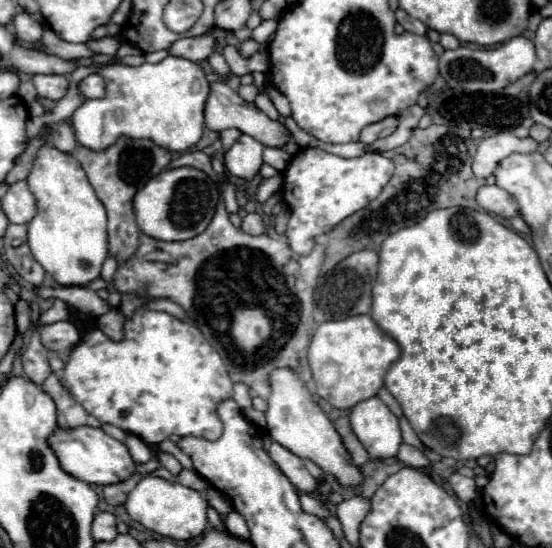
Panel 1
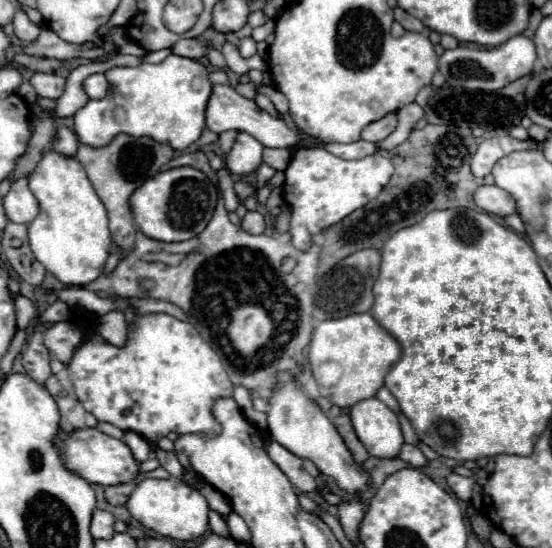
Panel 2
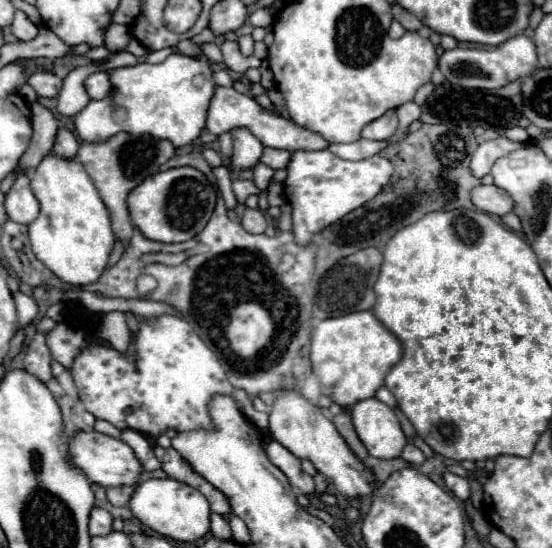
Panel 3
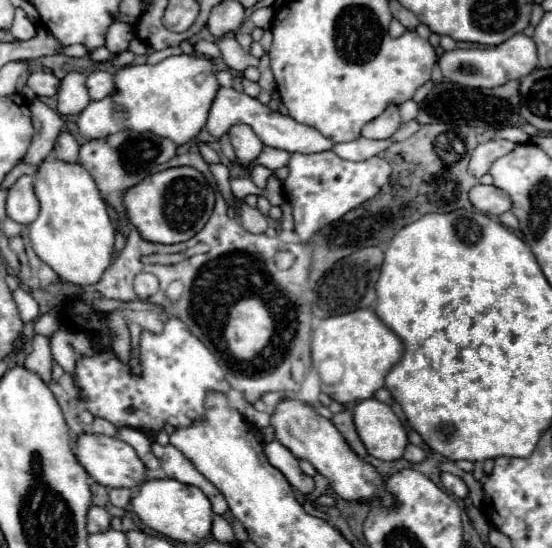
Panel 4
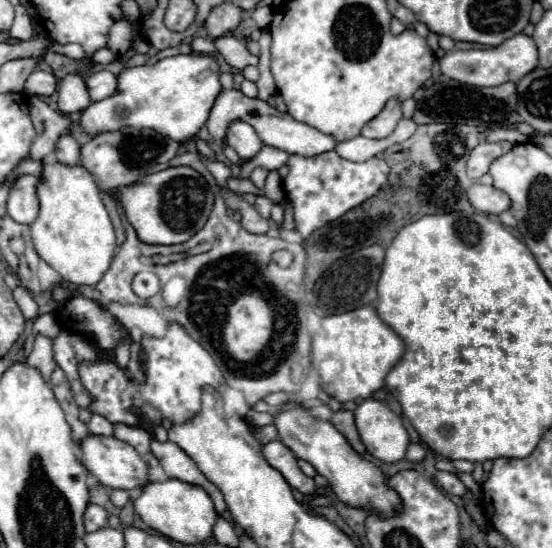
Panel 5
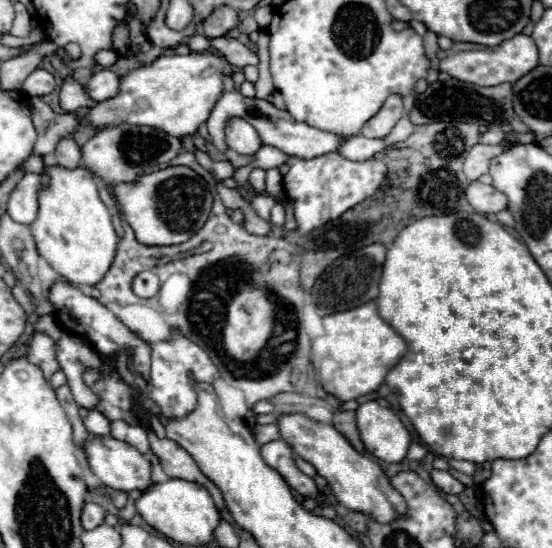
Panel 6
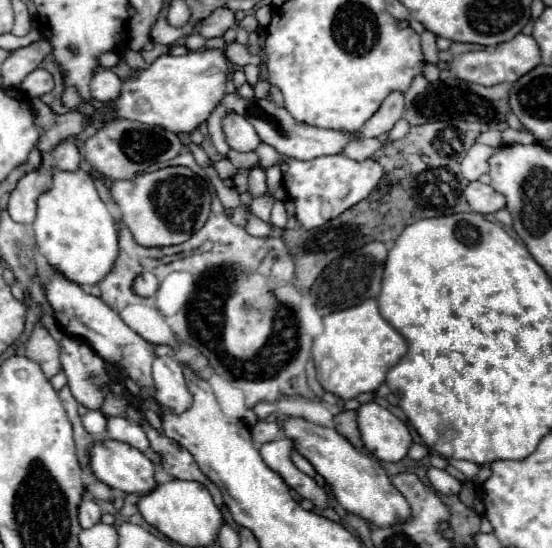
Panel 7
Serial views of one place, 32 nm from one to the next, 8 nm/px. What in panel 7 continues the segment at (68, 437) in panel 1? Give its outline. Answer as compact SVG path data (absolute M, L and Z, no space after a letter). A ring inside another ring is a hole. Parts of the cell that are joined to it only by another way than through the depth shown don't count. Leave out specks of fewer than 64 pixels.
M104 440L104 442L98 442L92 446L92 452L90 452L92 460L90 460L90 466L92 466L92 472L98 480L102 480L104 484L108 484L110 488L114 490L120 490L124 494L148 494L152 492L158 484L154 480L154 474L156 474L156 468L154 464L136 448L132 448L130 444L126 442L118 442L118 440Z

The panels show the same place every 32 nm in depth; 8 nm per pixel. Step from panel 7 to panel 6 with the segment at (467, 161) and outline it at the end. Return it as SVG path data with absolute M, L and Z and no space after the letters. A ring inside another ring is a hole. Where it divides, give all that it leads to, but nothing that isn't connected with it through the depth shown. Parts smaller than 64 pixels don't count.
M502 142L496 146L488 146L488 144L476 144L466 160L464 160L464 174L468 180L478 180L482 174L488 172L488 164L492 160L492 156L498 156L500 152L504 152L504 148L508 148L510 144Z

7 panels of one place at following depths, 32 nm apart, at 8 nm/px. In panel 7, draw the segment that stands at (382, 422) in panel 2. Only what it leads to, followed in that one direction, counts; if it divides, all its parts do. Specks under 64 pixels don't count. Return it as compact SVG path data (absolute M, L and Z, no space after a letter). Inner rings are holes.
M366 402L358 408L358 428L364 448L384 462L398 462L408 454L412 436L408 426L388 408Z

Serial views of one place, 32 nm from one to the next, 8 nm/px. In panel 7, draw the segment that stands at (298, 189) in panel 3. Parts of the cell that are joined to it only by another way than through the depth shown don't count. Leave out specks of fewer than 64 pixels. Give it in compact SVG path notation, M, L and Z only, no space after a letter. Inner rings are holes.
M344 154L320 156L308 162L288 158L288 170L284 174L284 188L296 204L296 218L304 228L318 228L328 220L340 216L350 206L364 200L380 182L382 168L374 160L352 160Z

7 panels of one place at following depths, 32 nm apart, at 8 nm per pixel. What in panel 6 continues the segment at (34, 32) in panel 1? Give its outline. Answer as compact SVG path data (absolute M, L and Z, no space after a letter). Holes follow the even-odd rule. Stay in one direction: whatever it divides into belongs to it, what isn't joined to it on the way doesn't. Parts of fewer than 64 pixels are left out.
M14 2L14 10L16 10L16 20L14 20L14 26L12 26L10 34L24 38L32 30L32 18L30 18L30 14L28 14L28 10L22 2Z

